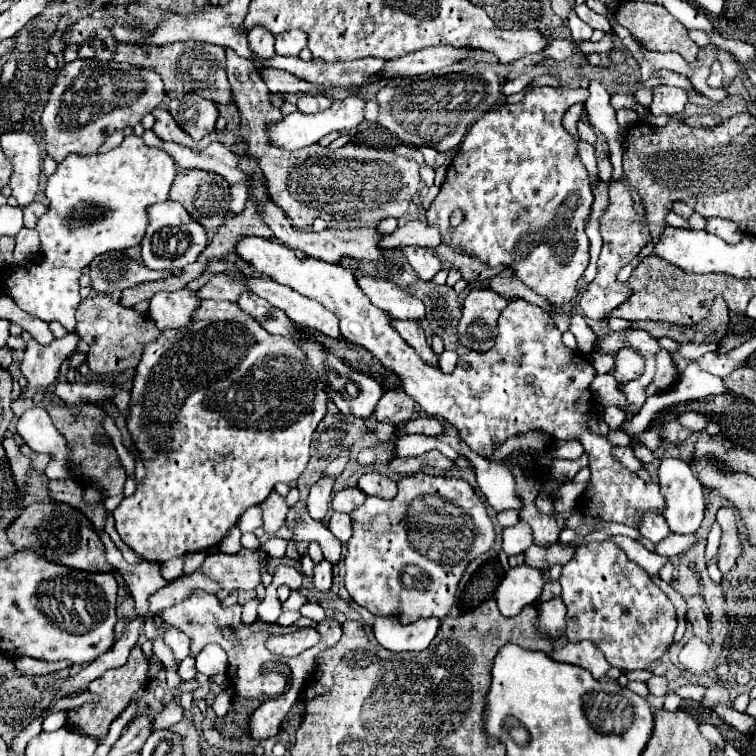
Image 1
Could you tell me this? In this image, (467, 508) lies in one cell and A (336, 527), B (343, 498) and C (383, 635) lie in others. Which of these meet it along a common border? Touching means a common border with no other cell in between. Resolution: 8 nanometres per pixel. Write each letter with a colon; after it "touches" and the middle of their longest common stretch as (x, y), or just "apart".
A: touches (351, 528)
B: touches (360, 505)
C: touches (408, 621)

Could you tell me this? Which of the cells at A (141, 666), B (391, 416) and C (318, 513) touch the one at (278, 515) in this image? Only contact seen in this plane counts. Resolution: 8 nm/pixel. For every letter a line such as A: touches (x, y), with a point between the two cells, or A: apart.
A: apart
B: apart
C: apart

